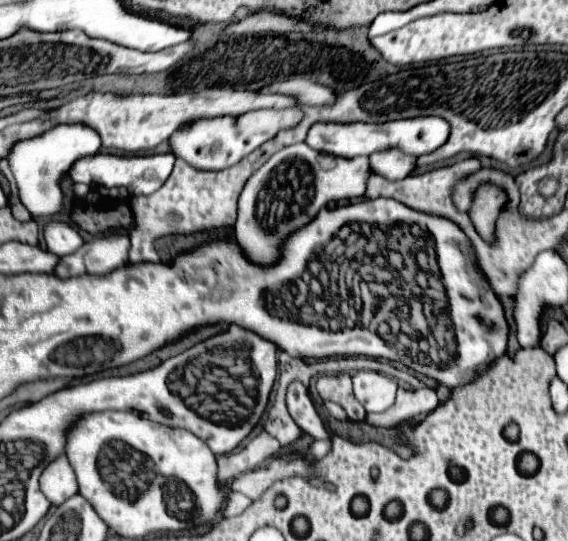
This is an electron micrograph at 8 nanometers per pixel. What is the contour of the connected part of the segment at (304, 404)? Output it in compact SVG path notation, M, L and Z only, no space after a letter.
M293 381L287 389L287 407L291 417L295 417L297 425L309 433L313 439L327 439L327 431L323 427L321 417L317 415L311 399L309 399L309 391L301 381Z

